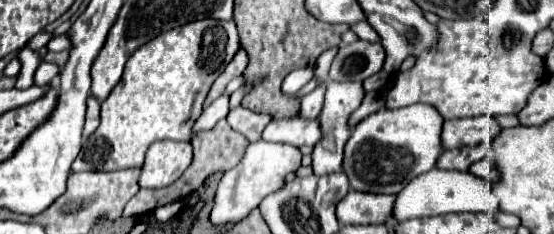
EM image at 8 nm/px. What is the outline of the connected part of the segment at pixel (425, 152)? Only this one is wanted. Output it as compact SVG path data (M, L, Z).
M425 103L399 109L379 109L359 121L345 143L343 155L343 171L349 177L351 189L397 195L405 183L435 167L441 153L441 127L443 117L435 107Z

